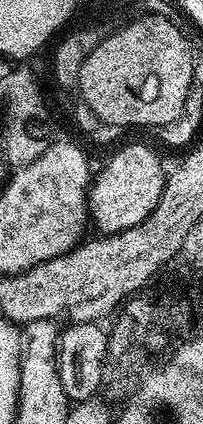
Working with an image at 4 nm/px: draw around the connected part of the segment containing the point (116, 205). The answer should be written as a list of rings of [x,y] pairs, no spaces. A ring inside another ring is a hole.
[[[133,142],[130,146],[125,146],[122,150],[117,150],[113,155],[109,158],[109,163],[106,164],[105,167],[102,168],[101,171],[96,171],[95,177],[92,179],[90,188],[89,188],[89,213],[91,215],[92,225],[95,227],[98,226],[98,231],[101,234],[118,234],[119,232],[123,232],[127,228],[135,228],[135,224],[139,224],[143,220],[147,220],[147,216],[150,212],[155,208],[155,204],[159,204],[159,196],[163,196],[163,188],[165,187],[165,179],[167,177],[167,166],[164,166],[161,163],[161,158],[156,154],[155,151],[152,150],[149,146],[144,146],[141,142]]]

